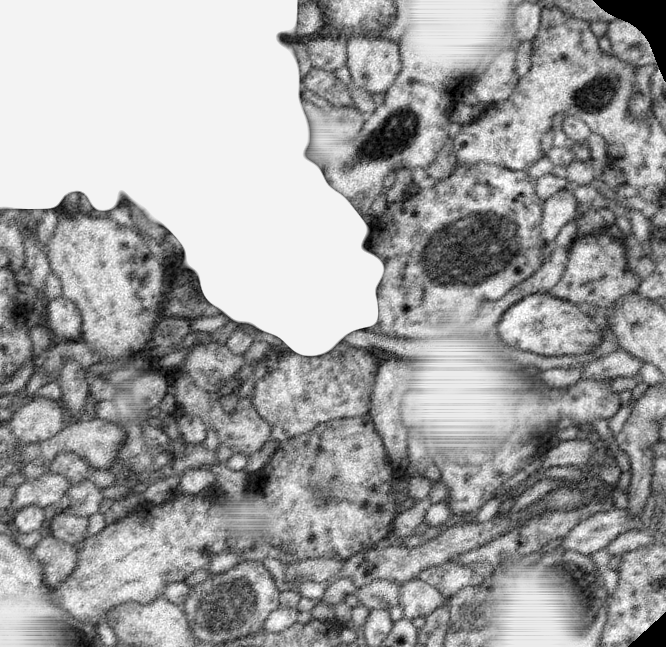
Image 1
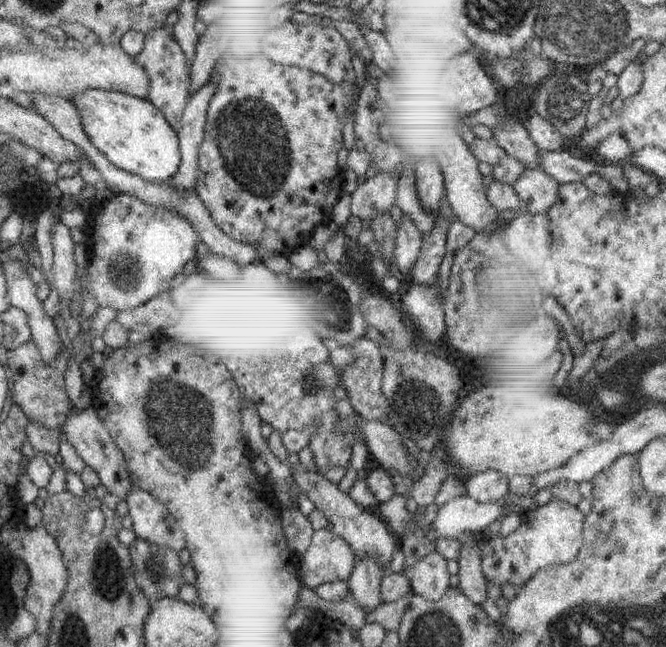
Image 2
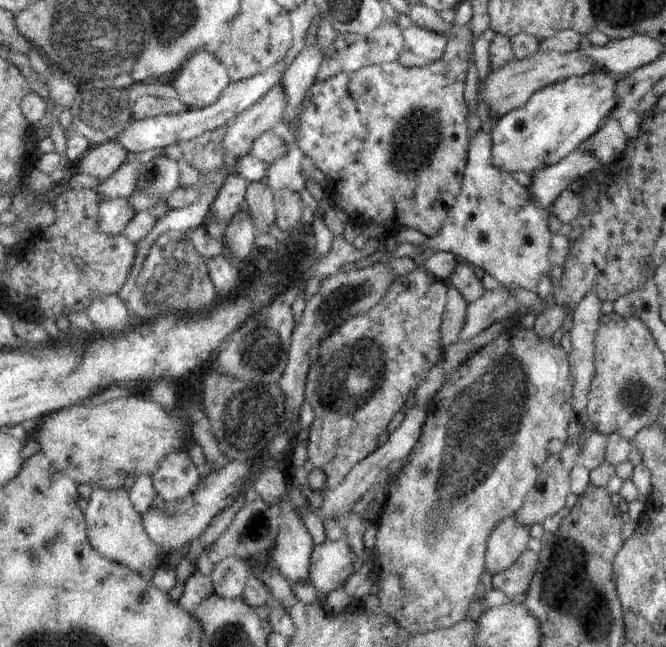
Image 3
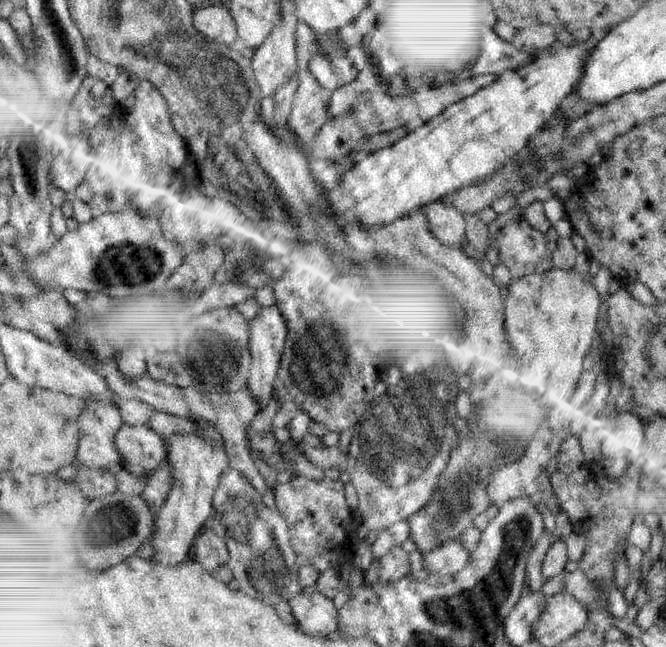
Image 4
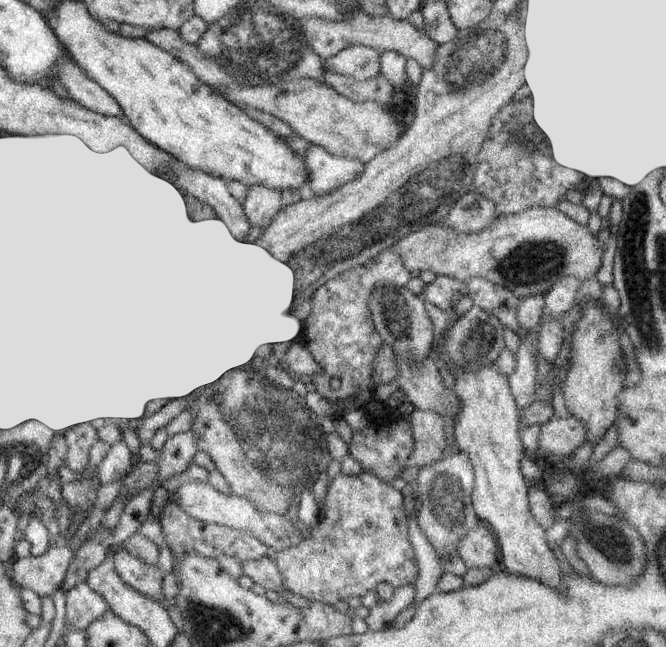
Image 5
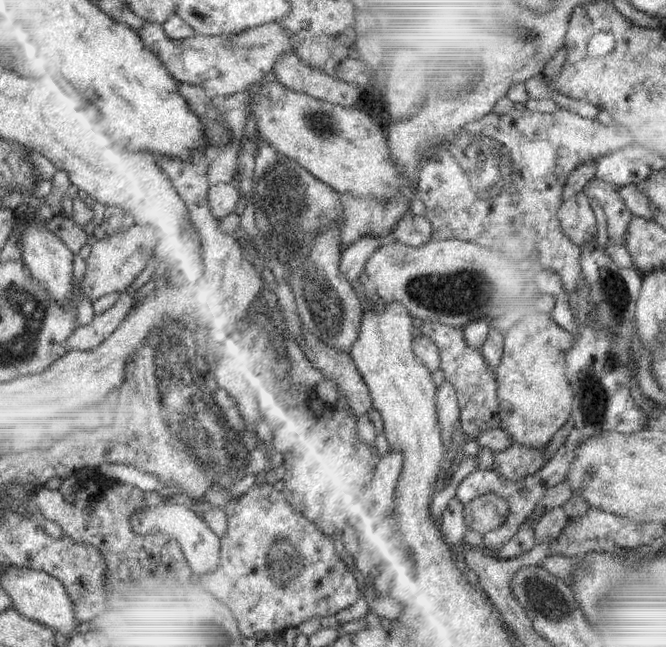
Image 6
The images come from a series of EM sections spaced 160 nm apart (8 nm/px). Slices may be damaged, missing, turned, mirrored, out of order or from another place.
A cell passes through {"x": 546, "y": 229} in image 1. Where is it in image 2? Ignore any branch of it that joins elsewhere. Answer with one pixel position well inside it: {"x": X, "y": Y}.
{"x": 192, "y": 133}

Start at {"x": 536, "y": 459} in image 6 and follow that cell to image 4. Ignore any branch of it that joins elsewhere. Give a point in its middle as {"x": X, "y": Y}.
{"x": 137, "y": 445}

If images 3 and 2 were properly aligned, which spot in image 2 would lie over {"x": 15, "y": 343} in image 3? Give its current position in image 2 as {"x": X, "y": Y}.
{"x": 654, "y": 332}

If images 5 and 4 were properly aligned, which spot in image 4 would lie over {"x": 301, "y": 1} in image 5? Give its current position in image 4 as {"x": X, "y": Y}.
{"x": 379, "y": 4}

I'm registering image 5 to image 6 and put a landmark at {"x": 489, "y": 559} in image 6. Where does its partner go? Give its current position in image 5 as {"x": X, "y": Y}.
{"x": 573, "y": 527}

